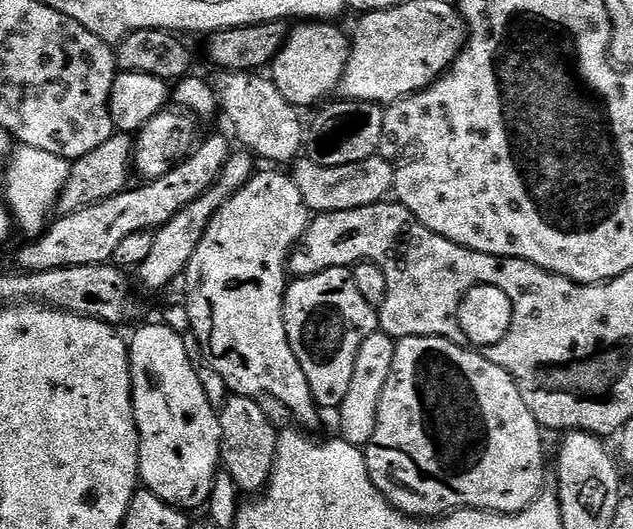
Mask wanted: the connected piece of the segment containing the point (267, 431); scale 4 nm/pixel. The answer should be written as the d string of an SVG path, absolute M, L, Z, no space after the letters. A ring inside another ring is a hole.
M227 395L225 404L218 412L220 422L220 434L222 435L222 459L221 467L230 475L232 482L236 482L239 493L261 493L269 485L270 475L274 472L276 462L276 446L278 445L279 429L274 428L272 421L266 417L266 412L261 408L259 401L253 396Z

